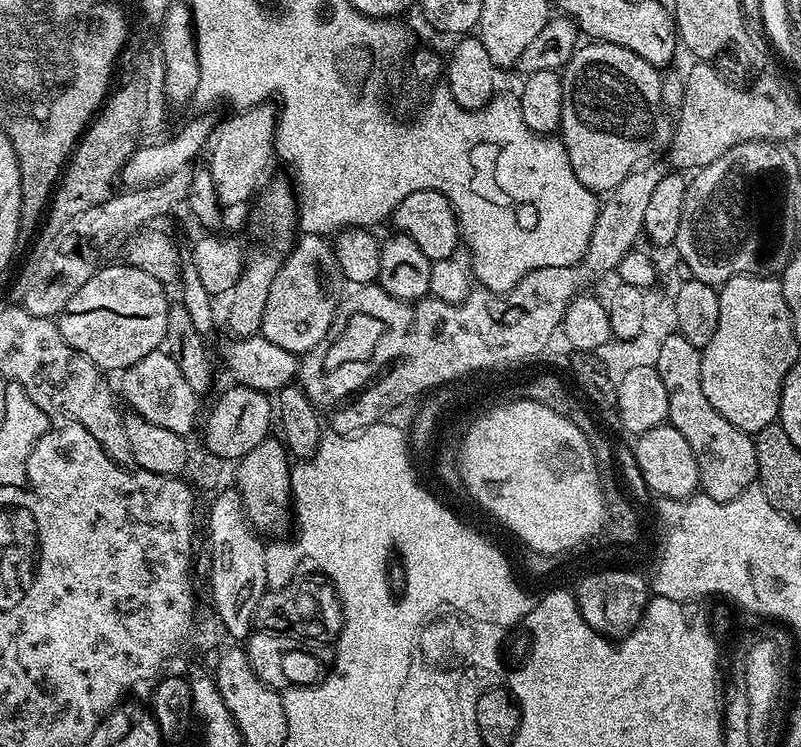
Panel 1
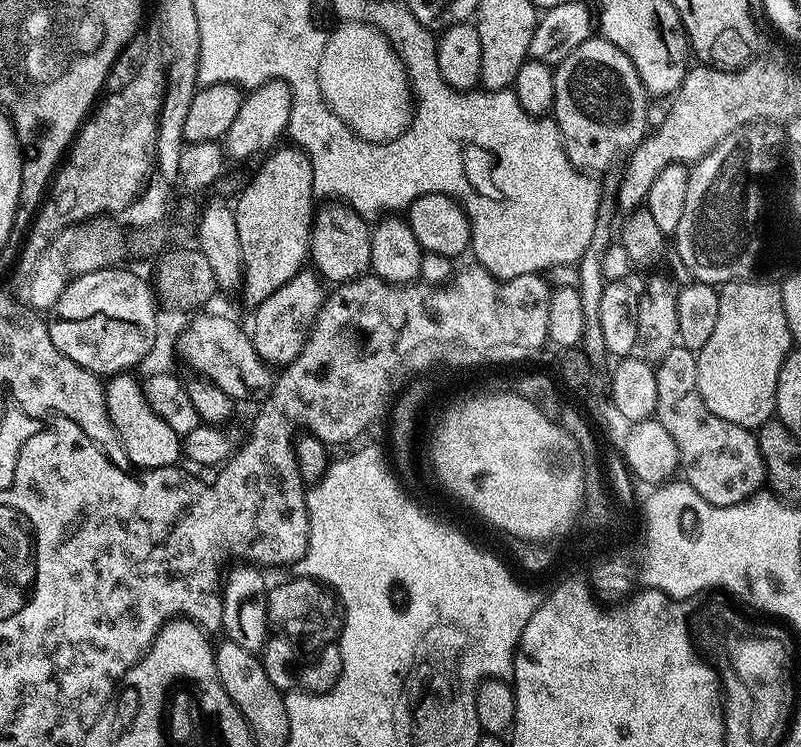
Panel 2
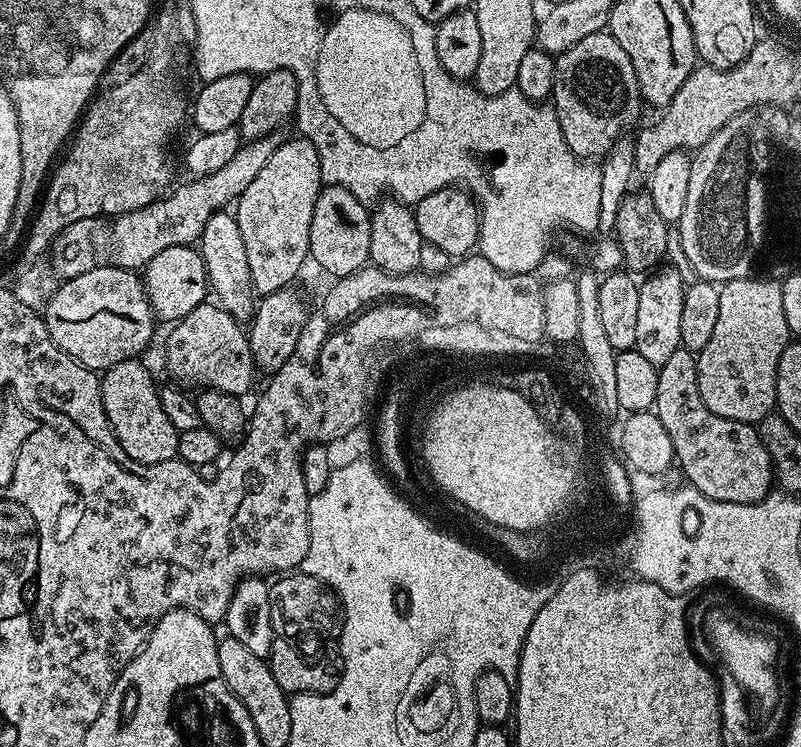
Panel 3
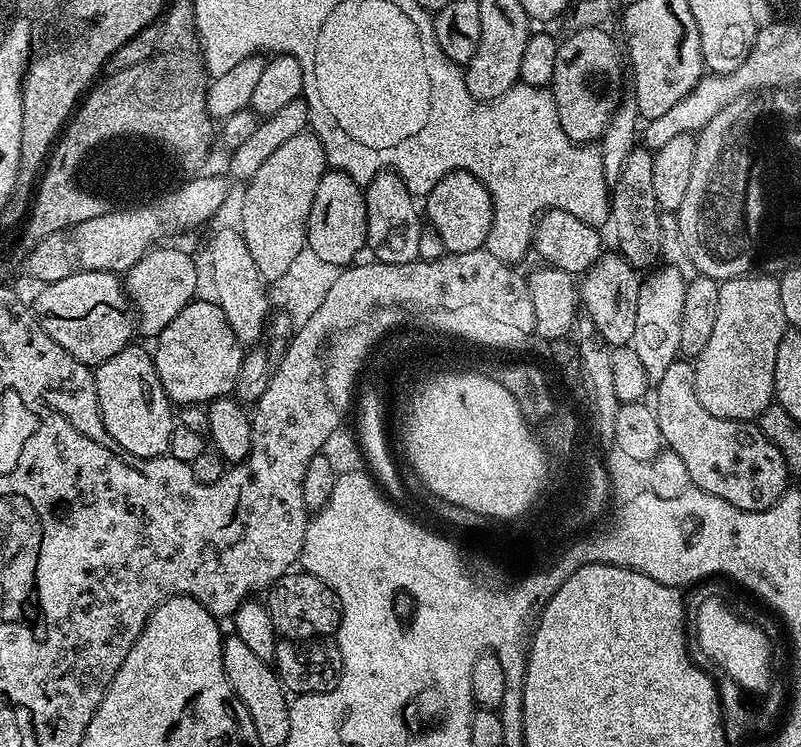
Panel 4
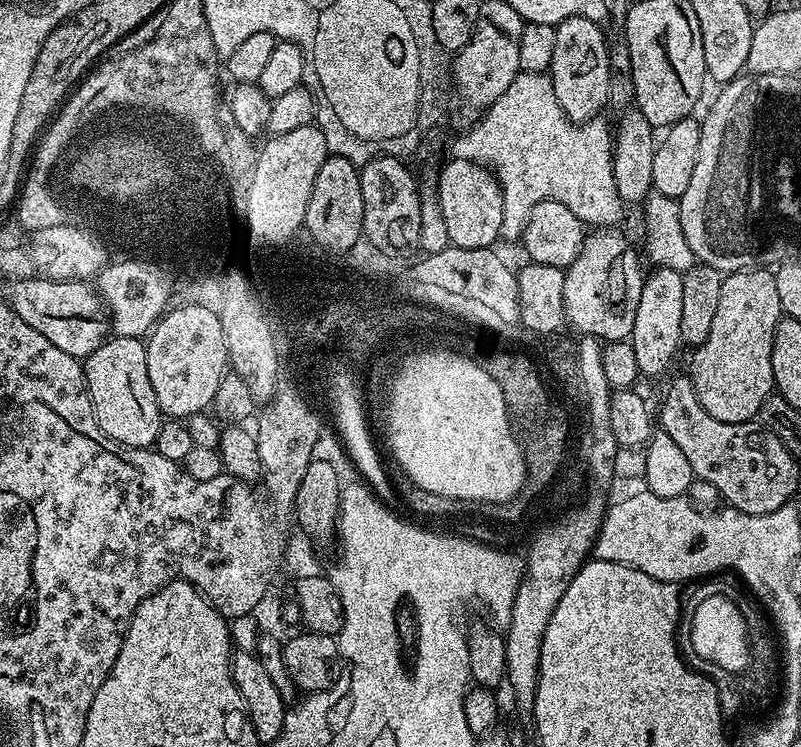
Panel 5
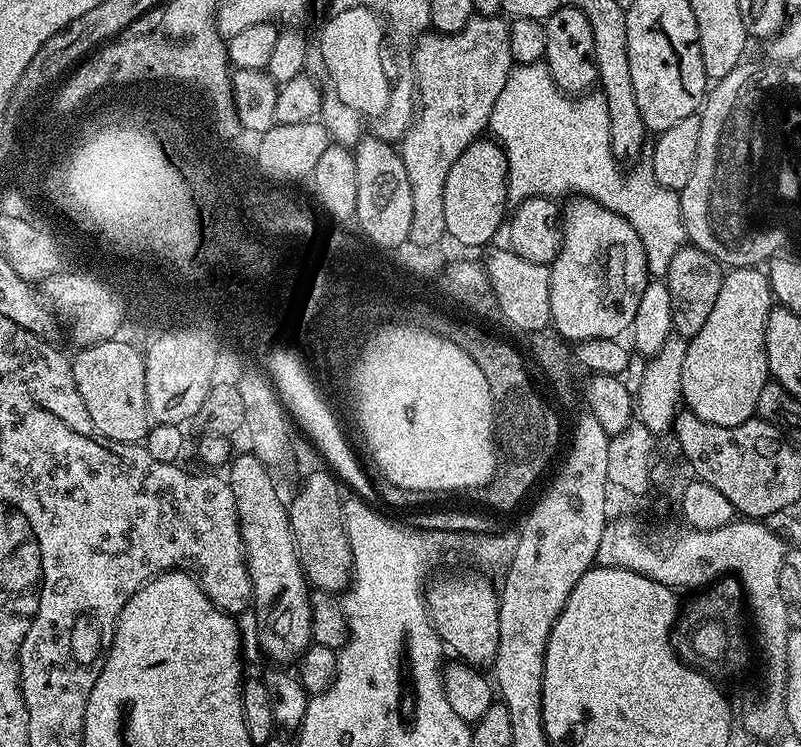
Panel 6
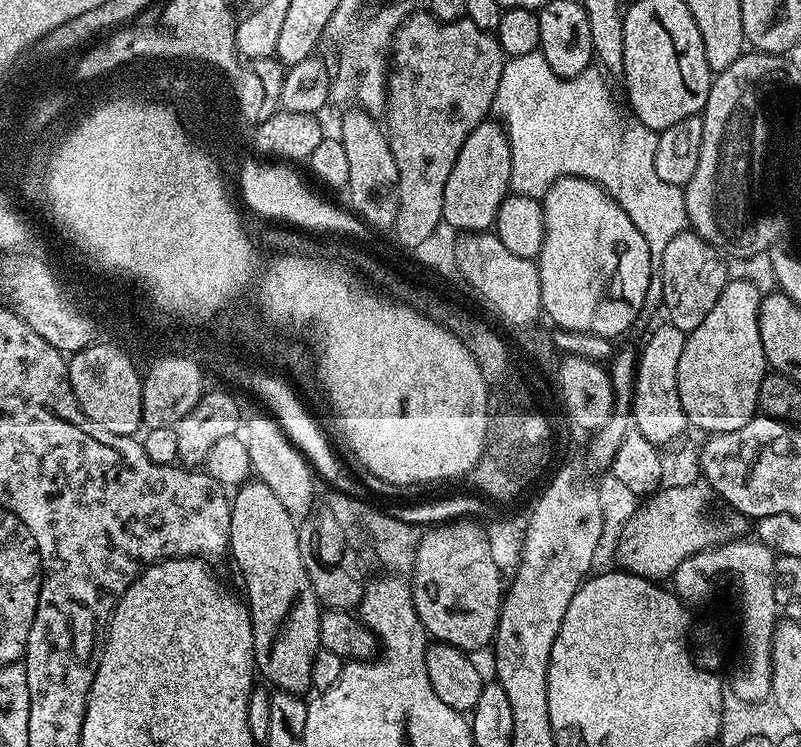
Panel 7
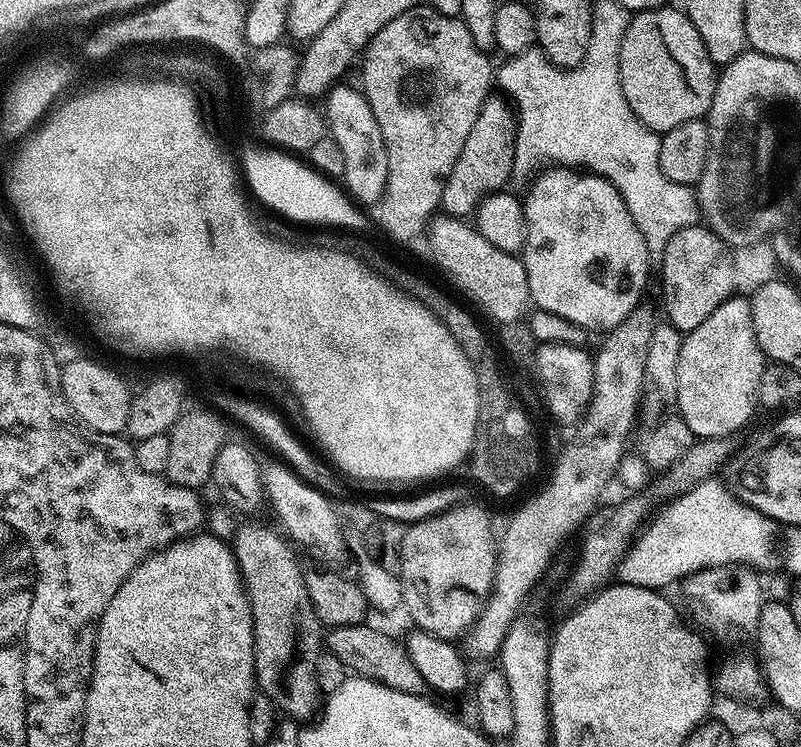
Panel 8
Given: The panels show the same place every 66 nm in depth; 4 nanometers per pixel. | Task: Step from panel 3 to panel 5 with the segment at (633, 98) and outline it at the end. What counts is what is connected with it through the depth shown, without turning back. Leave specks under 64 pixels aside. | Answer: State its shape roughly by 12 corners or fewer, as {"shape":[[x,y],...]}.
{"shape":[[597,21],[555,25],[554,98],[574,124],[609,103],[610,58]]}

